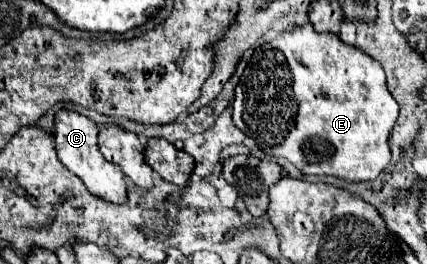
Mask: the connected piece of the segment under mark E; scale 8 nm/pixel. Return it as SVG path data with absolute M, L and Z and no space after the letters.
M307 23L303 27L295 27L291 31L285 31L277 39L273 39L269 43L263 43L255 49L249 65L245 67L245 71L243 71L237 87L235 87L235 101L233 101L231 107L233 107L235 127L239 127L247 137L253 137L257 141L257 145L267 155L285 157L297 169L309 171L311 175L333 175L333 177L341 177L341 179L347 179L347 181L371 181L371 179L377 179L379 173L391 161L391 151L389 151L387 139L389 139L389 133L391 133L391 129L395 125L395 119L399 115L399 107L397 107L397 101L389 95L389 91L385 87L385 71L383 71L381 63L377 63L371 55L365 55L361 49L343 43L339 39L339 35L335 35L335 33L317 33L311 23Z

